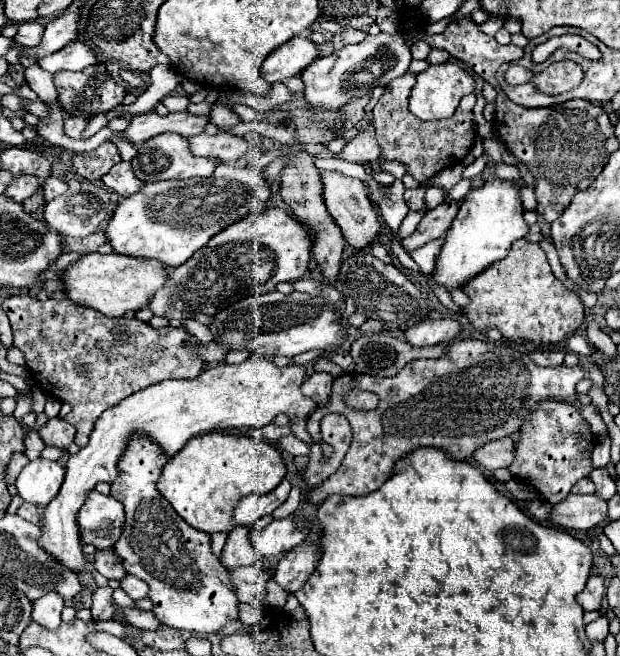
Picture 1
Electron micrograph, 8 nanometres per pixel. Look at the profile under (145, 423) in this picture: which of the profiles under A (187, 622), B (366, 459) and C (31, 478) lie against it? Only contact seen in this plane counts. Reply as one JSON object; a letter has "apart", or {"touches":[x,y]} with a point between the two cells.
{"A":{"touches":[128,446]},"B":{"touches":[306,419]},"C":{"touches":[59,489]}}

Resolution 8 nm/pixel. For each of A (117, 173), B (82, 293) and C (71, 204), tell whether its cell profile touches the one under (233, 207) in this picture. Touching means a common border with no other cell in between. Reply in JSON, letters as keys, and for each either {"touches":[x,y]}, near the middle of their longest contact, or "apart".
{"A":{"touches":[133,193]},"B":{"touches":[144,257]},"C":{"touches":[110,215]}}

